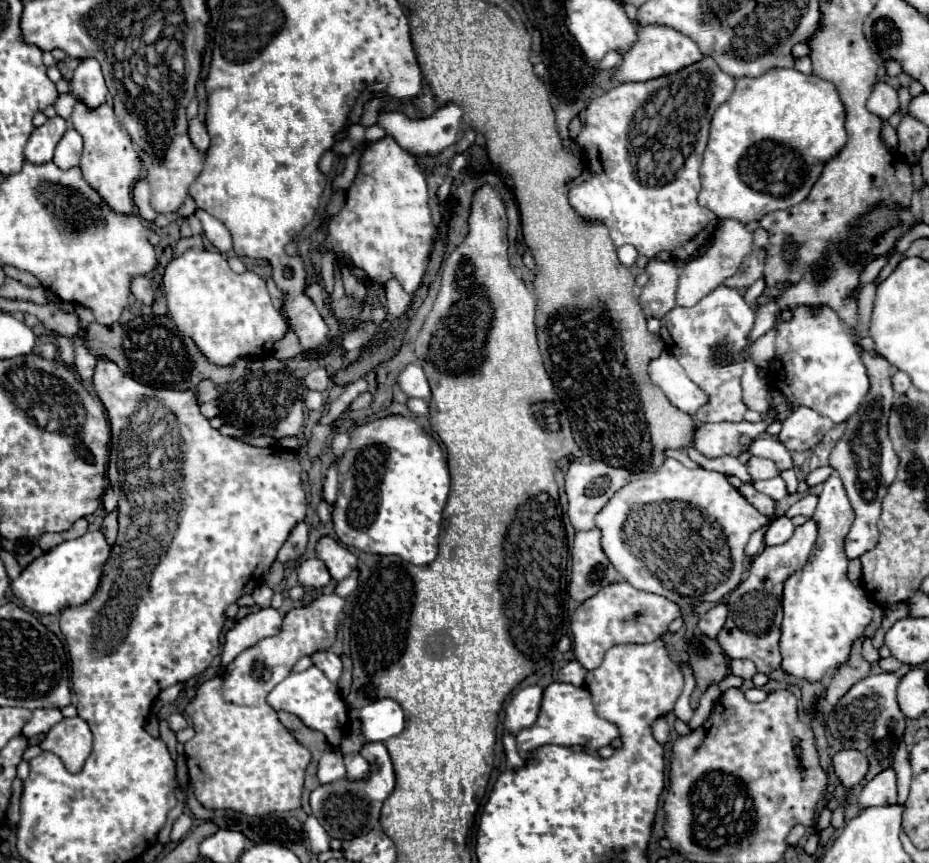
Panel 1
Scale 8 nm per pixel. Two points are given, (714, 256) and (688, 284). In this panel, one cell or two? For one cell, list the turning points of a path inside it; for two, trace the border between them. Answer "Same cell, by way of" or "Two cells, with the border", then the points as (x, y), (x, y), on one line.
Same cell, by way of (703, 268)

